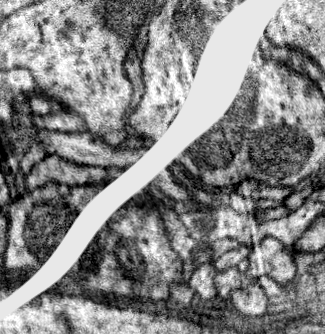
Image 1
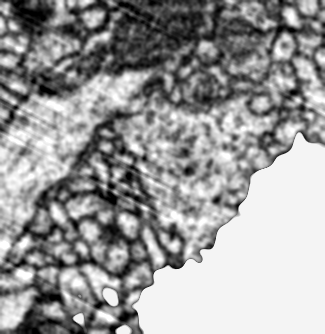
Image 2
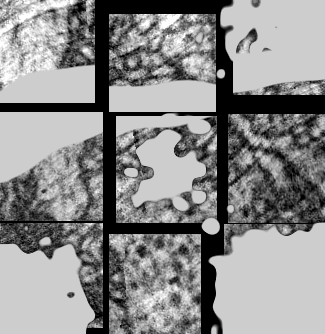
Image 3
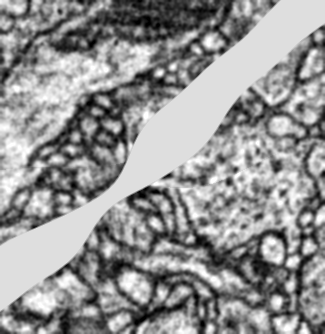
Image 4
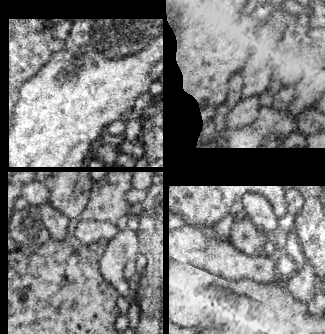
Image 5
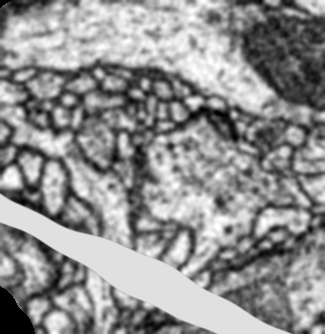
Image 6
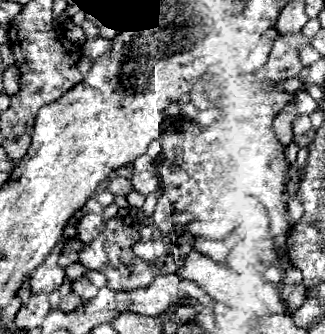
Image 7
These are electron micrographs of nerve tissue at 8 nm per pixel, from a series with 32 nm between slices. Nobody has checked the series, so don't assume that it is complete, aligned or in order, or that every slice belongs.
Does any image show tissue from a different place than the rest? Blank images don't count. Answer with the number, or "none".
1

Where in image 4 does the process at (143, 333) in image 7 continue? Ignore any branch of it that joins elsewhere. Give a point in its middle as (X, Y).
(137, 286)

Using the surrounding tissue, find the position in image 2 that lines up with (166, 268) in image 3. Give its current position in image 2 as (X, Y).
(211, 162)

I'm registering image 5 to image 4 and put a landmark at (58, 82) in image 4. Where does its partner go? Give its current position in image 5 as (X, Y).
(59, 120)

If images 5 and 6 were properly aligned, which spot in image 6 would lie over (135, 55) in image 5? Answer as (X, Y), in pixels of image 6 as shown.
(256, 75)

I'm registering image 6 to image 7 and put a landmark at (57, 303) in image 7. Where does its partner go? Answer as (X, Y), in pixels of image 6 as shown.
(33, 107)

